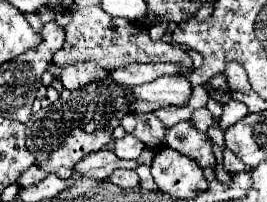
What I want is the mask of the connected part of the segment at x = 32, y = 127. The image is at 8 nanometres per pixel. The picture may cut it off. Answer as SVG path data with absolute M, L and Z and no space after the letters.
M112 78L102 82L90 82L76 90L64 88L54 104L32 114L32 118L26 122L28 148L36 152L36 166L46 168L46 172L56 174L58 178L68 178L76 162L92 152L104 150L110 144L110 132L128 114L132 114L128 86L116 84Z

